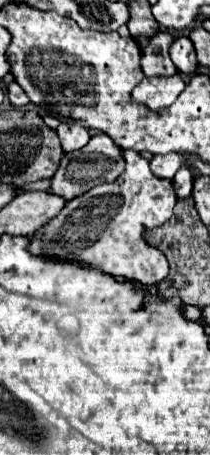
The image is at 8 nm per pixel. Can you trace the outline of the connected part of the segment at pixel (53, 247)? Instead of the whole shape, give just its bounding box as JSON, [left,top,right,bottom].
[31,149,177,285]

